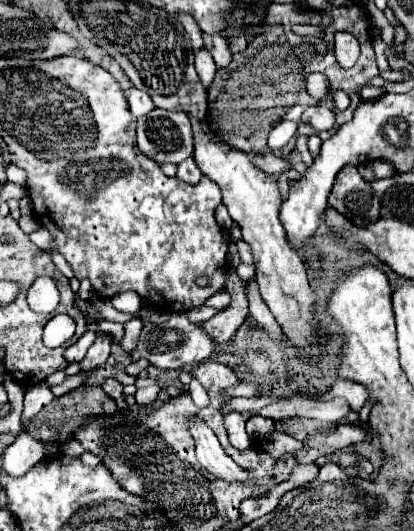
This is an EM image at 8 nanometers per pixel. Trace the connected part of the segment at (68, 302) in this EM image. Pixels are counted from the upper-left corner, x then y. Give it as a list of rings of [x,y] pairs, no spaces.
[[[58,277],[58,279],[56,279],[56,285],[58,285],[58,289],[60,289],[62,299],[60,299],[60,305],[58,305],[58,309],[56,309],[54,313],[66,313],[66,315],[70,315],[70,317],[74,317],[74,319],[86,319],[86,315],[74,305],[76,295],[72,293],[72,289],[70,289],[70,285],[68,285],[68,279]]]

